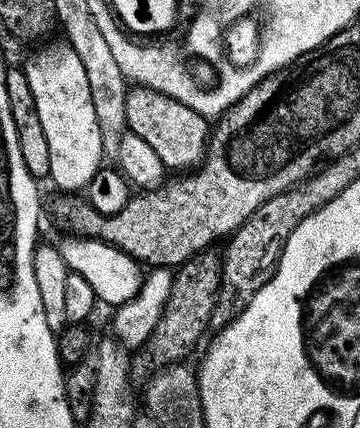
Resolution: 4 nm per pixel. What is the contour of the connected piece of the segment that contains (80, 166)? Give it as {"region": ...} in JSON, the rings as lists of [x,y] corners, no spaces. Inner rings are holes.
{"region":[[[65,40],[49,42],[42,44],[47,46],[39,45],[39,50],[24,63],[26,79],[28,88],[32,88],[32,100],[36,100],[36,116],[40,116],[40,128],[44,128],[44,136],[48,140],[49,181],[55,182],[62,192],[82,192],[89,187],[90,181],[98,175],[103,165],[100,124],[96,120],[96,108],[92,108],[92,92],[88,92],[88,76],[84,73],[84,64],[80,64],[80,56],[76,56],[70,43]]]}

